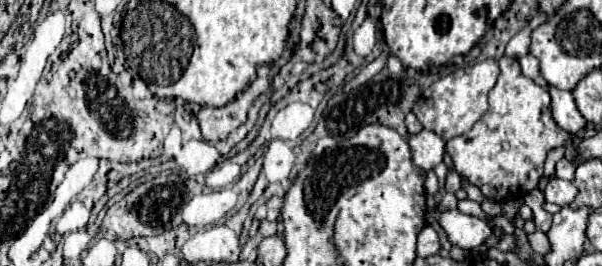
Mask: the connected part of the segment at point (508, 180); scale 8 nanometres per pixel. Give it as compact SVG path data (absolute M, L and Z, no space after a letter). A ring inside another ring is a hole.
M503 57L503 59L499 59L499 67L501 67L501 75L499 75L497 85L489 93L489 111L485 113L485 117L481 117L469 133L465 133L461 137L453 137L447 143L447 153L453 159L455 171L465 181L477 185L487 199L495 199L495 201L507 199L509 189L511 189L511 197L533 191L543 175L543 163L547 159L547 153L557 147L567 147L573 141L573 135L567 133L565 129L561 129L553 121L549 93L545 89L541 89L533 79L525 77L515 59Z

